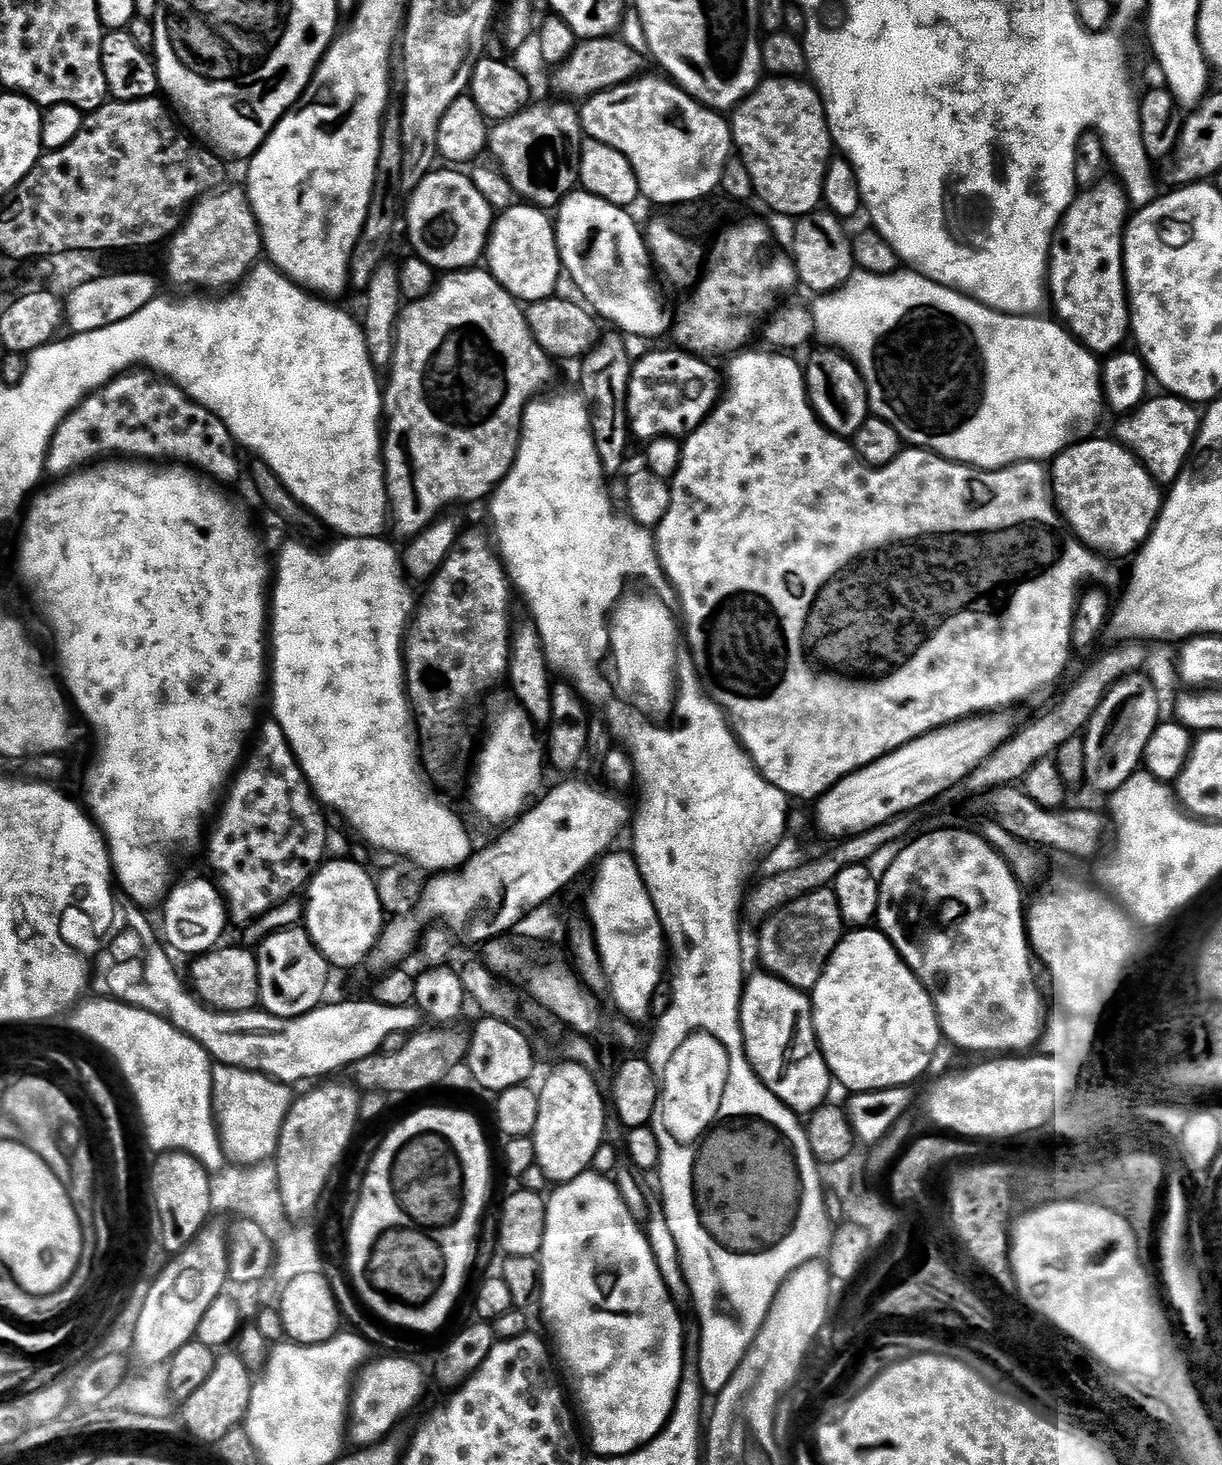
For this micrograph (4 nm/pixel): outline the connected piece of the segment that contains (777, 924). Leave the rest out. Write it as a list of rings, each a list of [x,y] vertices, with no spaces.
[[[831,887],[818,889],[786,905],[763,923],[760,932],[760,960],[765,969],[790,986],[811,990],[822,978],[825,966],[846,935],[838,898]]]

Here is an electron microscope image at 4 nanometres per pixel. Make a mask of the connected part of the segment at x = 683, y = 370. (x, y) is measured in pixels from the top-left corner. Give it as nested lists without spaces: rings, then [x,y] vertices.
[[[677,348],[652,352],[638,360],[633,365],[628,390],[631,435],[647,442],[660,436],[686,436],[696,429],[722,396],[722,378],[709,364]]]

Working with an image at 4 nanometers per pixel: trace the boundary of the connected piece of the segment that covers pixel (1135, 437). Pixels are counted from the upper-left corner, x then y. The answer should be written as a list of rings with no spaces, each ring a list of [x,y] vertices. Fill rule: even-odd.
[[[1171,394],[1153,395],[1138,408],[1121,415],[1116,424],[1115,439],[1129,448],[1144,463],[1146,471],[1161,486],[1170,486],[1184,473],[1188,457],[1196,447],[1196,435],[1200,433],[1201,413],[1197,405]]]

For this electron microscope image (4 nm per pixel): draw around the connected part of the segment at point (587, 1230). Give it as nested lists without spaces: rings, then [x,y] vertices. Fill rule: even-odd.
[[[596,1170],[584,1172],[578,1178],[559,1185],[547,1197],[547,1205],[545,1242],[539,1253],[542,1308],[544,1304],[544,1320],[560,1343],[559,1359],[561,1356],[562,1359],[568,1360],[568,1368],[576,1379],[576,1396],[580,1399],[579,1411],[582,1413],[582,1418],[602,1418],[602,1424],[628,1424],[628,1408],[634,1408],[634,1412],[672,1412],[680,1389],[680,1379],[684,1376],[686,1324],[680,1321],[680,1312],[676,1309],[671,1294],[668,1293],[668,1284],[660,1273],[660,1264],[656,1261],[655,1254],[652,1253],[652,1244],[640,1229],[643,1228],[641,1221],[637,1220],[628,1209],[628,1203],[625,1202],[619,1187],[613,1181],[611,1184],[606,1177],[599,1176]]]

